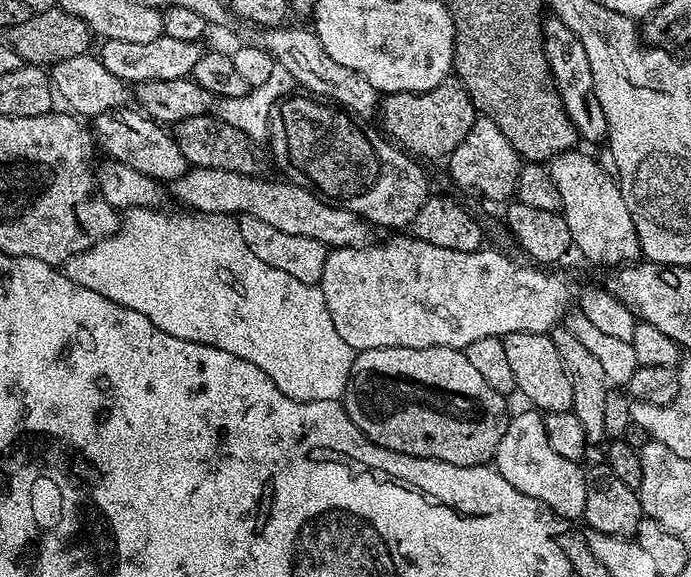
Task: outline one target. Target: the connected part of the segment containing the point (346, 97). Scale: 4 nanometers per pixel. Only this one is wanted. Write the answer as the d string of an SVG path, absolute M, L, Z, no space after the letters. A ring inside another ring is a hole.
M265 28L255 33L255 43L269 52L276 59L279 67L285 68L292 75L293 81L300 84L305 93L311 94L316 98L323 98L333 105L339 106L349 114L357 117L368 116L377 111L378 93L362 74L350 70L350 66L342 66L342 62L334 62L326 50L318 42L315 31L304 28ZM357 112L357 113L356 113ZM360 115L360 116L359 116Z

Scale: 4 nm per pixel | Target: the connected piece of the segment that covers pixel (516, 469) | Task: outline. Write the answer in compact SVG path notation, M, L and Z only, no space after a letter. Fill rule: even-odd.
M536 410L527 411L517 416L515 413L509 419L506 434L502 434L502 442L498 442L494 467L514 490L522 490L522 494L542 502L564 520L579 521L586 506L586 482L581 465L555 452L546 439L543 415Z

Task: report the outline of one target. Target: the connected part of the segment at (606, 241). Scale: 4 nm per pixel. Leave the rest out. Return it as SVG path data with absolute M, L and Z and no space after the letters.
M580 150L554 157L547 165L547 170L554 178L554 186L558 186L562 215L572 235L575 251L580 251L592 264L628 266L641 259L634 218L630 218L630 210L626 210L626 198L622 198L619 183L611 175L608 177Z

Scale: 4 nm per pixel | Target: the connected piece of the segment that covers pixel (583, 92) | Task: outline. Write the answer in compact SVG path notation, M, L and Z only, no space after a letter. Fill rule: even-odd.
M549 15L544 21L544 53L548 69L552 75L552 86L562 98L562 106L576 127L576 135L581 141L589 140L596 144L607 137L606 114L602 114L602 106L598 102L598 94L594 90L594 74L590 74L590 61L586 58L586 49L582 42L574 38L574 30L566 26L558 17Z

